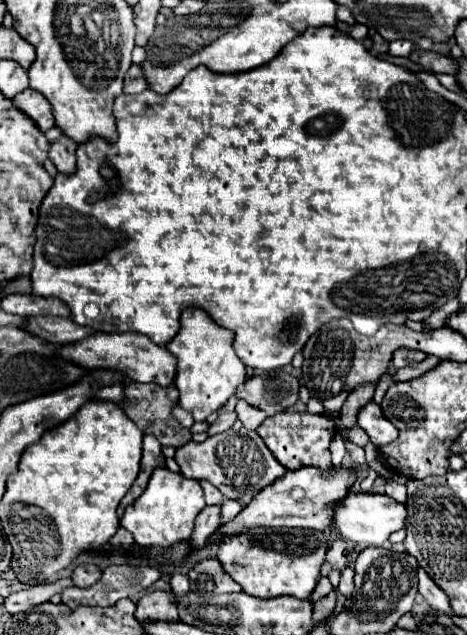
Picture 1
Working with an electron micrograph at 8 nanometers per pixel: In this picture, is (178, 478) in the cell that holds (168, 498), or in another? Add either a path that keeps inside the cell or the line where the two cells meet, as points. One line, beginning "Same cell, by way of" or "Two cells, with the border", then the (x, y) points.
Same cell, by way of (172, 489)

